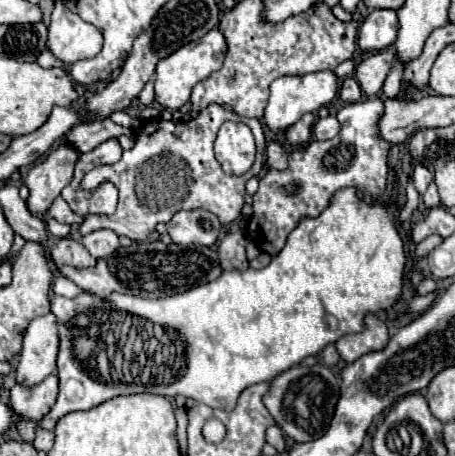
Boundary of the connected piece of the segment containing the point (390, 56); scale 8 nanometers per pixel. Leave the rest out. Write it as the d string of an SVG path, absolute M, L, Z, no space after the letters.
M386 47L382 51L372 53L356 67L356 79L360 83L360 89L366 95L376 95L382 89L382 83L388 75L388 71L394 65L394 49Z

